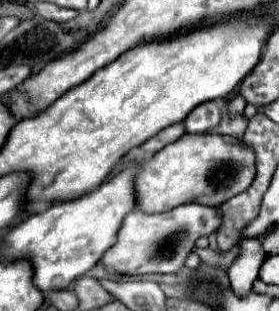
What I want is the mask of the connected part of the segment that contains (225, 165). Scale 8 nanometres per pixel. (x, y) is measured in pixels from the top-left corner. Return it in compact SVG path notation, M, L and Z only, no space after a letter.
M212 132L184 134L180 140L168 144L164 150L154 154L152 160L140 164L136 174L138 208L154 214L172 210L188 202L220 206L228 198L244 192L252 184L254 174L254 152L242 140Z

